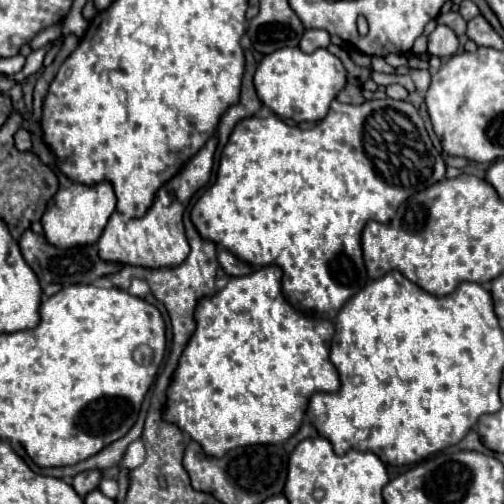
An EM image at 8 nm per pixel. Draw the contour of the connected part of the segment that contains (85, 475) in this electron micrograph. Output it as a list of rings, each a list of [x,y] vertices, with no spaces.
[[[87,470],[87,472],[81,472],[81,474],[77,474],[75,478],[73,478],[73,488],[75,488],[75,492],[83,498],[85,494],[89,494],[91,490],[95,490],[97,486],[99,486],[99,482],[101,482],[101,472],[99,470]]]

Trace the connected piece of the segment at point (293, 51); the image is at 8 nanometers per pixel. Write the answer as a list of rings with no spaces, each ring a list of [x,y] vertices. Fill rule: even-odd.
[[[281,48],[263,56],[255,70],[255,90],[259,100],[279,118],[293,122],[323,120],[331,100],[343,86],[345,68],[327,48],[319,48],[313,54],[305,54],[299,48]]]

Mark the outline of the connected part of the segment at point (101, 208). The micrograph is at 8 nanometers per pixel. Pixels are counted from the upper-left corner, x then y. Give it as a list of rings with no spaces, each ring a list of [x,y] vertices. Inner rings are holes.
[[[73,182],[71,186],[59,190],[47,204],[47,210],[41,218],[45,240],[49,244],[55,244],[57,248],[75,248],[75,246],[95,244],[113,212],[115,212],[115,194],[111,184],[103,182],[95,186],[83,186]]]

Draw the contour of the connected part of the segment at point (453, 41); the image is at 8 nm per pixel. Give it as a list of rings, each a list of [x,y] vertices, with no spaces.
[[[439,24],[431,34],[429,34],[429,46],[427,46],[427,54],[431,56],[439,56],[439,58],[449,58],[457,52],[459,48],[459,40],[455,36],[455,32],[449,26]]]

